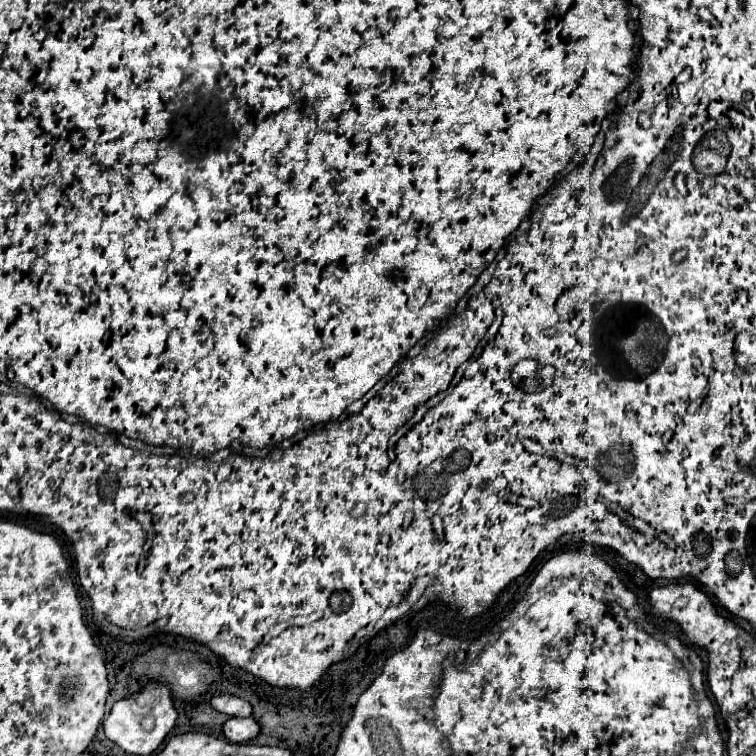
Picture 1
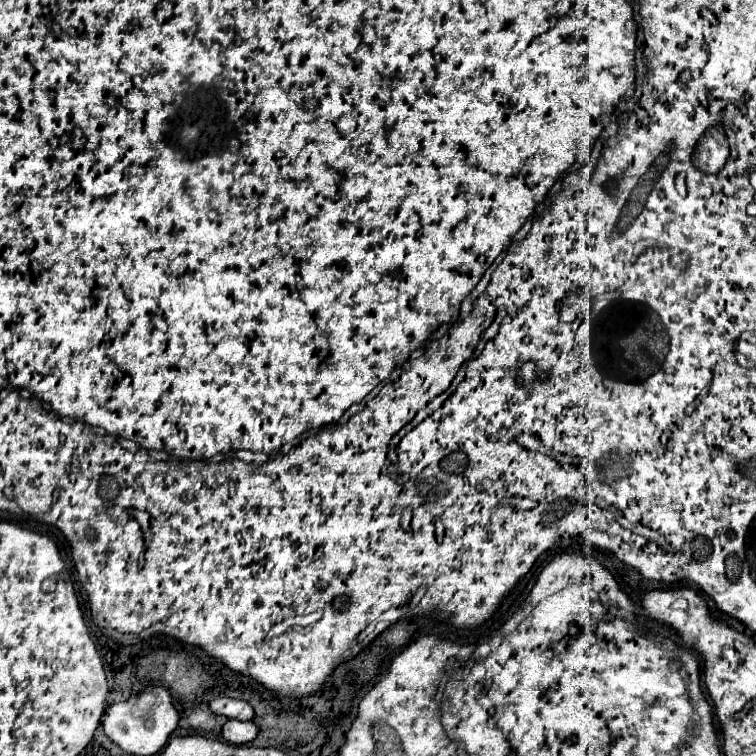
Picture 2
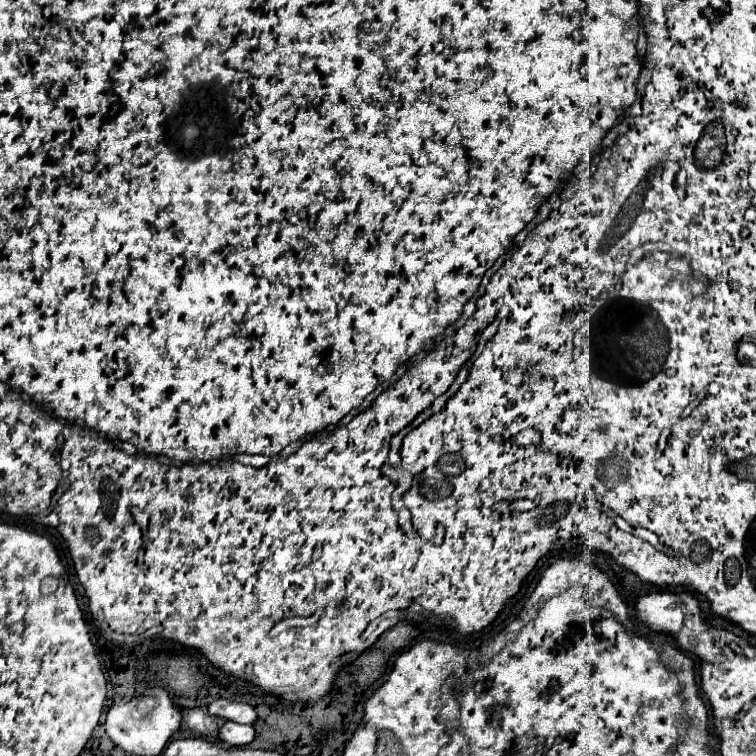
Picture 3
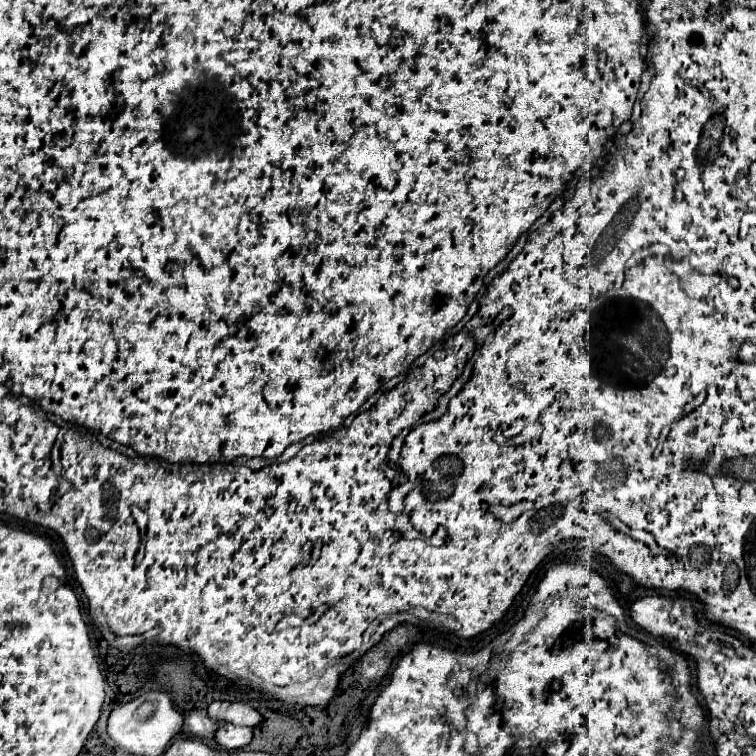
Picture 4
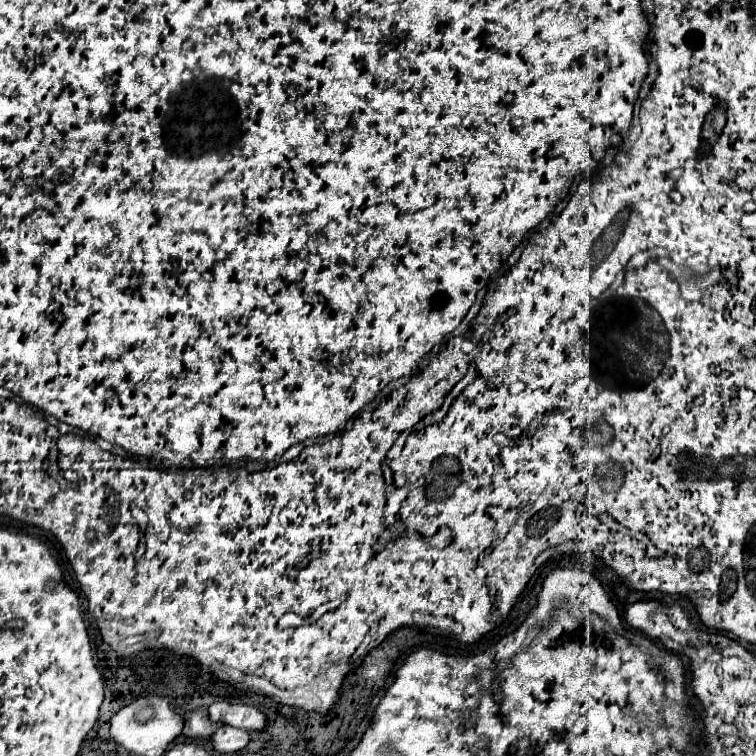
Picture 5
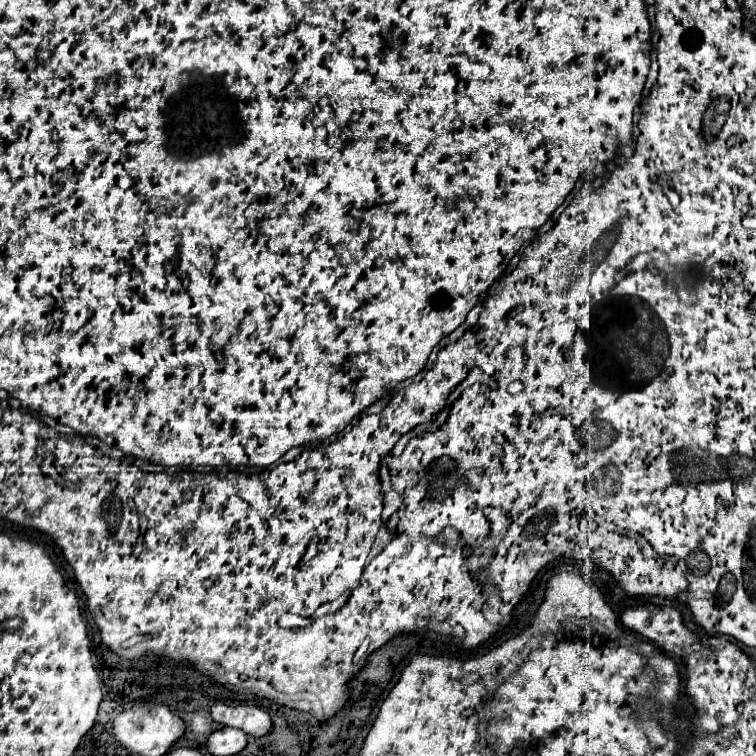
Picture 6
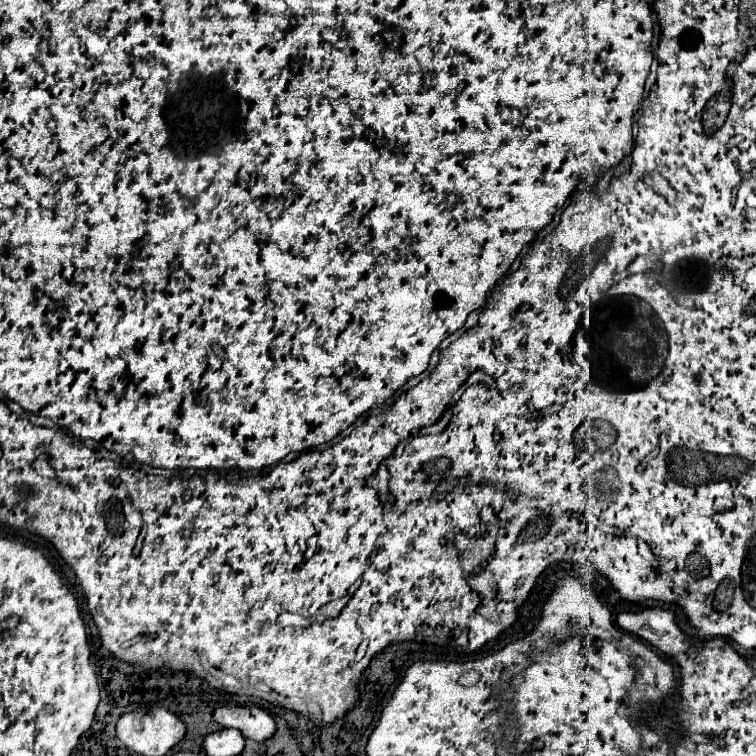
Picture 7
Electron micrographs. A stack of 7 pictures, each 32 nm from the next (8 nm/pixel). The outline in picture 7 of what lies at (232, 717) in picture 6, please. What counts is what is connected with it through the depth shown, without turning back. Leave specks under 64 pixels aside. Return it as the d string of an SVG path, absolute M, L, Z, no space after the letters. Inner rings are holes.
M218 706L214 708L212 716L218 724L226 728L236 728L246 738L252 738L258 742L270 738L276 730L274 720L262 708L256 708L256 706L234 706L234 708Z

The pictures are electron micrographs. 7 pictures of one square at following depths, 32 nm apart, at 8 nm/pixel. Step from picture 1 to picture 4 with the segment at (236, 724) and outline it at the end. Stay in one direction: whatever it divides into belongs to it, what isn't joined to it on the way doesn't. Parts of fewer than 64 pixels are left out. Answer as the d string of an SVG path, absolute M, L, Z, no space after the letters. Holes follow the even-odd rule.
M228 722L220 726L216 732L216 742L224 750L244 748L246 744L250 744L250 740L252 740L252 728L244 728L244 726L228 724Z

